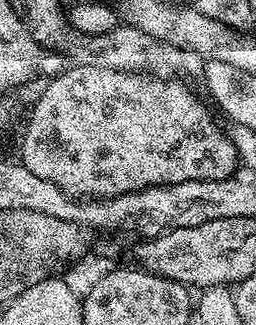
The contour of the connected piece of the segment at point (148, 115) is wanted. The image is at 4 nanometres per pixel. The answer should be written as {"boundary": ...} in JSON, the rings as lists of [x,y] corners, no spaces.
{"boundary":[[[80,65],[69,68],[64,74],[50,79],[46,83],[47,87],[40,92],[35,107],[31,110],[31,119],[27,122],[27,131],[23,134],[23,155],[21,155],[23,166],[29,168],[29,172],[33,172],[33,176],[41,176],[45,180],[57,184],[62,190],[76,196],[93,198],[115,198],[118,194],[144,190],[150,186],[181,184],[185,180],[225,180],[240,165],[237,148],[233,148],[224,127],[222,125],[219,127],[215,123],[215,118],[211,115],[212,107],[206,101],[203,103],[185,83],[167,81],[171,80],[163,76],[152,76],[147,72],[134,74],[133,72],[117,72],[109,68]]]}

